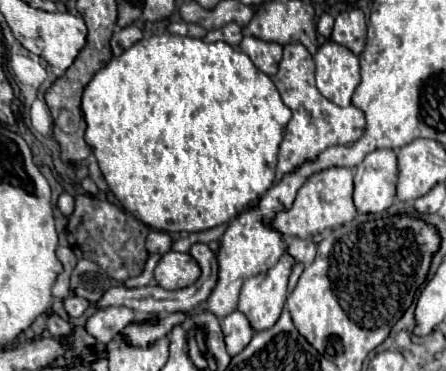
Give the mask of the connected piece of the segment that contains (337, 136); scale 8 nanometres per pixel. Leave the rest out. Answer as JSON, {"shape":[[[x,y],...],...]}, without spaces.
{"shape":[[[287,44],[283,48],[283,60],[279,64],[279,72],[273,76],[275,86],[279,88],[279,94],[283,102],[291,108],[293,118],[289,120],[285,128],[285,138],[279,148],[279,164],[277,164],[277,176],[275,184],[285,176],[295,172],[299,166],[307,162],[315,162],[319,154],[331,146],[351,146],[365,134],[365,114],[357,106],[341,108],[321,96],[321,92],[315,86],[315,64],[313,56],[303,48],[301,44]]]}

